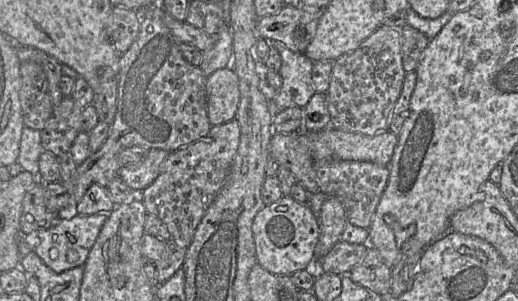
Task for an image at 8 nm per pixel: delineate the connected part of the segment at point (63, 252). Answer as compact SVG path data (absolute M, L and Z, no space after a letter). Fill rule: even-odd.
M109 213L77 214L71 218L59 218L51 227L27 236L31 236L34 251L42 261L56 273L62 273L77 266L84 266ZM34 234L37 238L34 238Z

